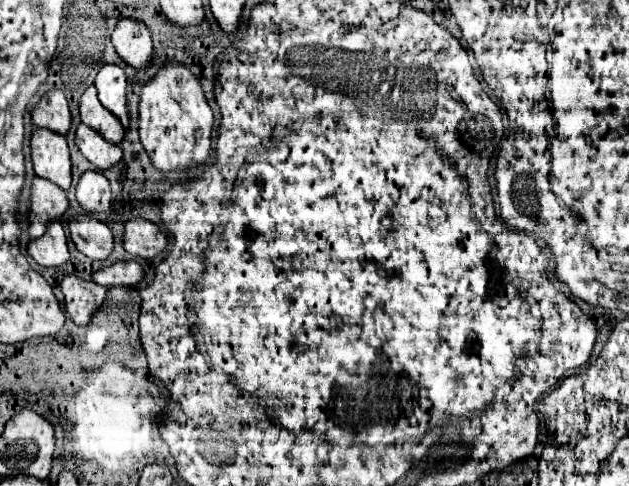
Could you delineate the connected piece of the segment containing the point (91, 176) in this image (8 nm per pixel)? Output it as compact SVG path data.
M87 170L77 184L77 202L87 210L107 210L111 206L111 188L99 170Z

